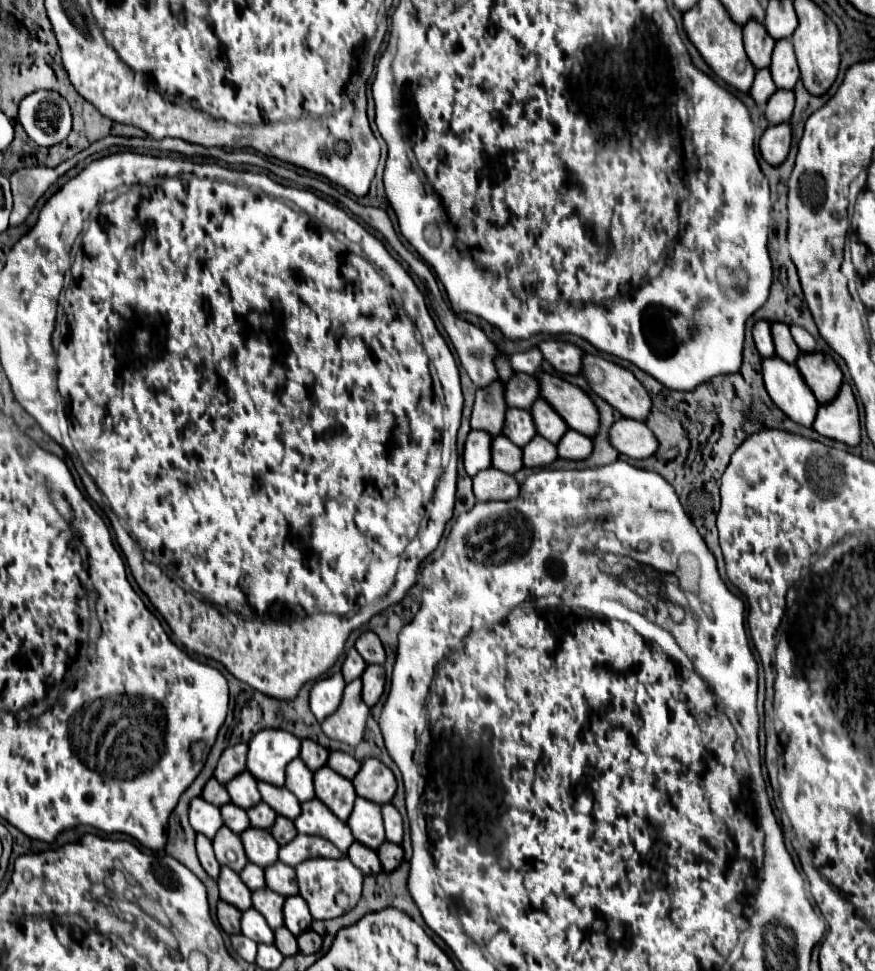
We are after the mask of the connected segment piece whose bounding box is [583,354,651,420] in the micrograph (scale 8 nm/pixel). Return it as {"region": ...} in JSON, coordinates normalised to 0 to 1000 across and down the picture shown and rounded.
{"region":[[[666,367],[666,377],[685,377],[689,381],[689,393],[675,395],[675,402],[687,408],[694,416],[707,422],[714,430],[735,433],[744,422],[744,410],[733,393],[714,379],[687,369],[687,367]]]}

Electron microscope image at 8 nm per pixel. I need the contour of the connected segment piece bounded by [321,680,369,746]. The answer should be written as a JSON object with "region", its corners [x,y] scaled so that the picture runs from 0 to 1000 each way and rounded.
{"region":[[[403,700],[394,706],[394,721],[390,721],[390,727],[369,742],[367,752],[378,762],[408,768],[415,760],[419,739],[422,727],[413,721],[413,700]]]}

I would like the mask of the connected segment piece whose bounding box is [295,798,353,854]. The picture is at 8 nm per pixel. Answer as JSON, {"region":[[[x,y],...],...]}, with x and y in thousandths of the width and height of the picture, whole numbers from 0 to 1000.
{"region":[[[353,824],[344,828],[344,840],[337,844],[337,853],[344,859],[367,861],[376,867],[381,867],[392,880],[397,880],[399,871],[403,869],[401,855],[394,847],[390,847],[369,826]]]}

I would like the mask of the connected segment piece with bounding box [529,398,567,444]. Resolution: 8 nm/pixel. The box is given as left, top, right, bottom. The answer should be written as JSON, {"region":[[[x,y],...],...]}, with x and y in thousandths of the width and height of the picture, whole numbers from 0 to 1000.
{"region":[[[614,410],[614,414],[609,414],[607,422],[609,426],[609,437],[614,439],[614,447],[625,451],[627,455],[637,457],[637,453],[641,453],[641,449],[648,445],[648,437],[641,433],[639,426],[634,426],[634,422],[618,414],[618,410]]]}

